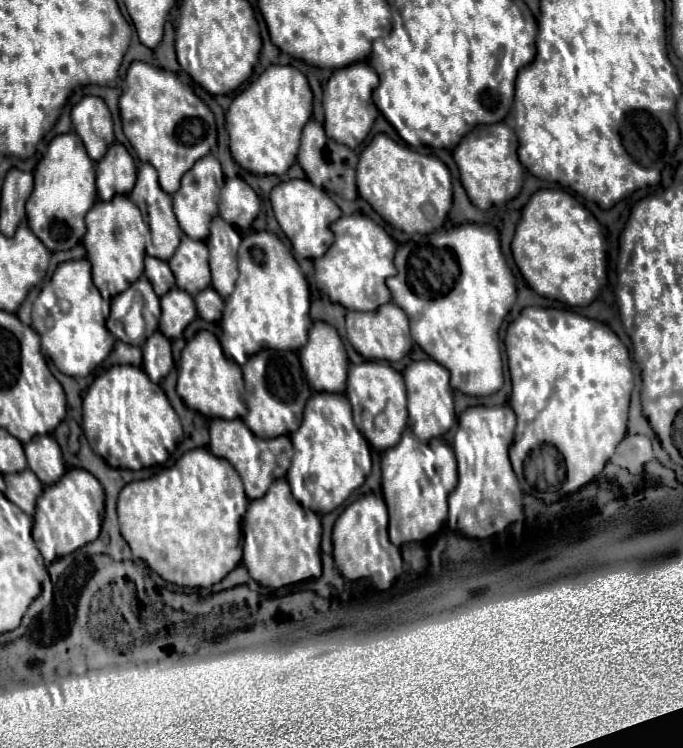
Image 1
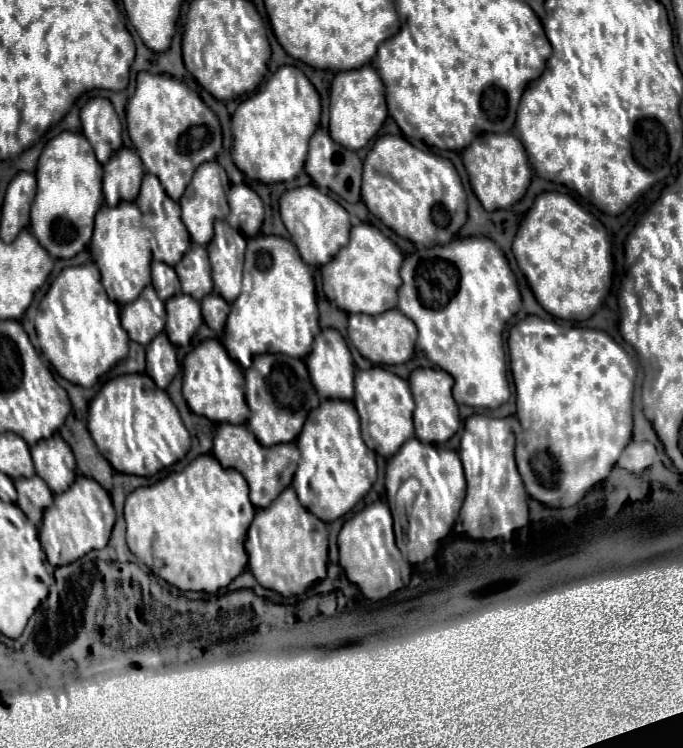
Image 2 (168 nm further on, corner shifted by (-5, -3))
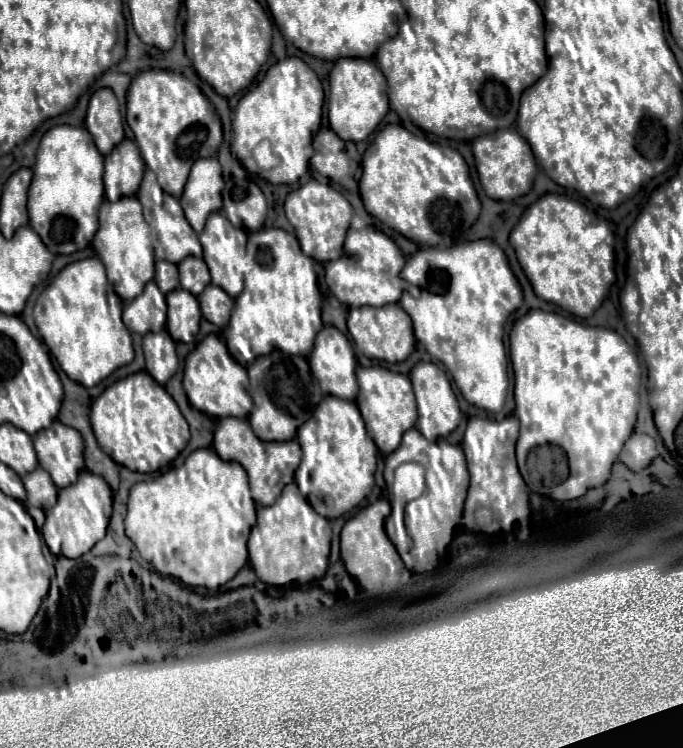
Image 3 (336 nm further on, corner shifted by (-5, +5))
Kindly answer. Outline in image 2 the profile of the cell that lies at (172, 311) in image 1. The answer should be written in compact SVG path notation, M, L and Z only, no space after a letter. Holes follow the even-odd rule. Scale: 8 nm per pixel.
M173 295L165 301L165 335L177 347L187 347L197 327L203 323L201 307L191 295Z

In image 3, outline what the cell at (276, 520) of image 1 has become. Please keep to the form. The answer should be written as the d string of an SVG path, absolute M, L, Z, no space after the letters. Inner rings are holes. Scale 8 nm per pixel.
M289 483L273 505L257 509L257 527L251 529L247 541L249 563L257 577L268 585L310 583L325 575L330 543L329 521L315 513L295 483Z

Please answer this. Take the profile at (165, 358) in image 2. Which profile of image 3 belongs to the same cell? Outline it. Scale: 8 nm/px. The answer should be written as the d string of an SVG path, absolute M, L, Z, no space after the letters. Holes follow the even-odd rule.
M167 331L147 333L143 337L143 353L145 353L145 371L159 383L165 385L177 371L177 353L175 343Z

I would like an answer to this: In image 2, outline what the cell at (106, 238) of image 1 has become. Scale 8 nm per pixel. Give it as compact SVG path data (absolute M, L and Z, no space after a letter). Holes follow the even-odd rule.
M119 203L117 207L103 205L95 215L91 255L101 271L101 283L109 299L119 305L137 299L143 287L151 283L151 247L141 217L143 215L135 203Z

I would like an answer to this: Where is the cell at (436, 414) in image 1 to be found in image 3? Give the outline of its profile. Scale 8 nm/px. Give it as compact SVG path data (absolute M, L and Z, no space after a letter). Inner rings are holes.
M417 363L411 373L411 383L413 383L413 391L417 397L417 411L419 411L419 419L417 419L417 429L429 439L435 441L439 437L447 437L461 421L461 411L459 411L459 403L457 397L451 389L451 383L447 379L447 373L437 365L437 363Z

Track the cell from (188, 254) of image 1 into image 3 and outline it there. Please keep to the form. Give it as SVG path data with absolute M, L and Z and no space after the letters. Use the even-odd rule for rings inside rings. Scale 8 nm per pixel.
M187 257L183 259L179 265L179 281L181 287L185 291L191 291L193 295L199 295L203 291L203 287L209 285L209 271L207 265L203 263L203 259L197 257Z

